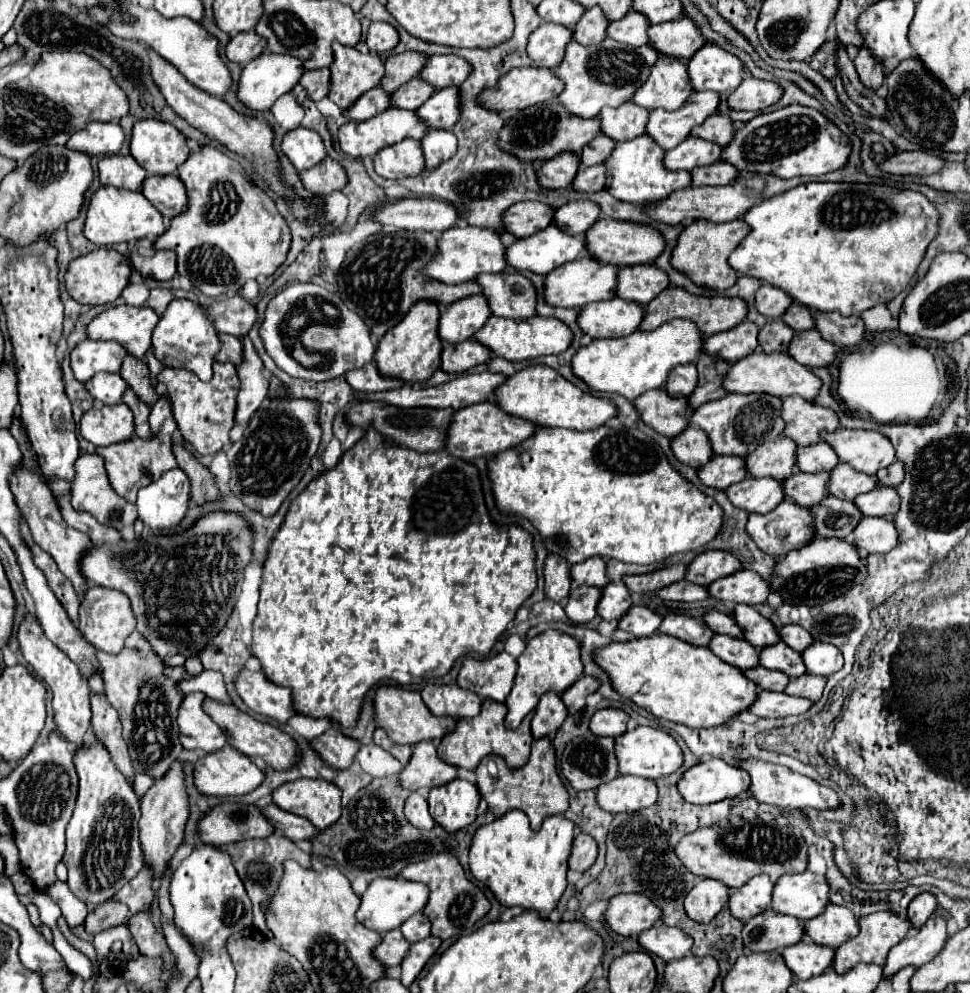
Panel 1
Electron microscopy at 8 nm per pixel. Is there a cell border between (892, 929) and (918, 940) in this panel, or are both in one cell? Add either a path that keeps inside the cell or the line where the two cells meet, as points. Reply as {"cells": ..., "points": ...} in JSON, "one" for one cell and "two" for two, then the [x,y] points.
{"cells":"two","points":[[882,968],[887,960],[889,949],[898,945],[913,929]]}

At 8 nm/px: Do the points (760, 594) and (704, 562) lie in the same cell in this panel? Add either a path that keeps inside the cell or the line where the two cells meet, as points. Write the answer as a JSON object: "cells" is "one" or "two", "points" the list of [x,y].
{"cells":"two","points":[[707,588],[710,585],[710,583],[714,583],[715,581],[717,581],[717,579],[727,577],[727,575],[732,575],[733,573],[742,570]]}

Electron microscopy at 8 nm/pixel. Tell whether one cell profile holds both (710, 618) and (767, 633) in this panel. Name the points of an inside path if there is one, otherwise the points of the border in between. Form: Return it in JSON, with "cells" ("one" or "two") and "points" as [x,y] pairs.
{"cells":"two","points":[[731,614],[735,618],[736,624],[739,625],[739,627],[743,630],[744,638]]}

